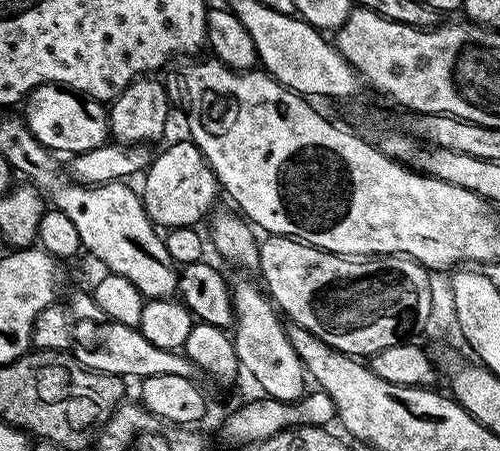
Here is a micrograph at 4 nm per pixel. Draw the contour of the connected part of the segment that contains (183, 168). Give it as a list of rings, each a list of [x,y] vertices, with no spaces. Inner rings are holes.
[[[189,141],[174,143],[155,154],[141,180],[140,194],[146,216],[162,229],[193,227],[201,224],[211,214],[210,206],[220,196],[218,178],[206,163],[198,146]],[[210,211],[210,212],[209,212]]]

